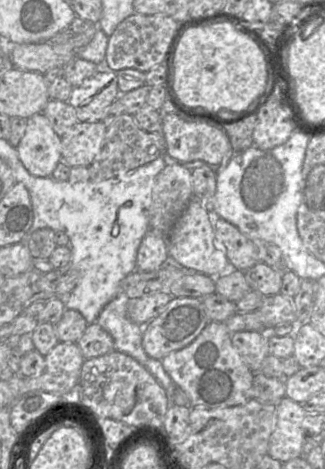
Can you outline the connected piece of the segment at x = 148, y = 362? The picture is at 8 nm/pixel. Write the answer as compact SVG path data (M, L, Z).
M120 292L104 306L95 323L113 337L114 351L134 358L156 379L166 391L170 406L177 385L163 368L161 360L154 359L145 352L142 345L144 325L136 324L128 317L129 300Z

